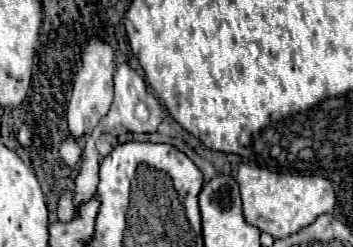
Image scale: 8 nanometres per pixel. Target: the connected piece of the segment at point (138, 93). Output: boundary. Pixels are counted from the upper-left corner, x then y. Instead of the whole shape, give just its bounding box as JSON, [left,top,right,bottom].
[95,64,163,136]

